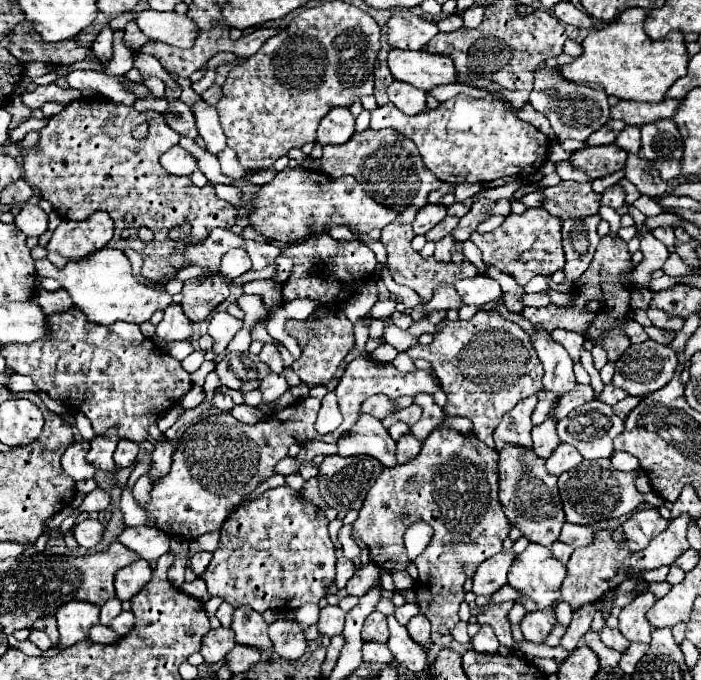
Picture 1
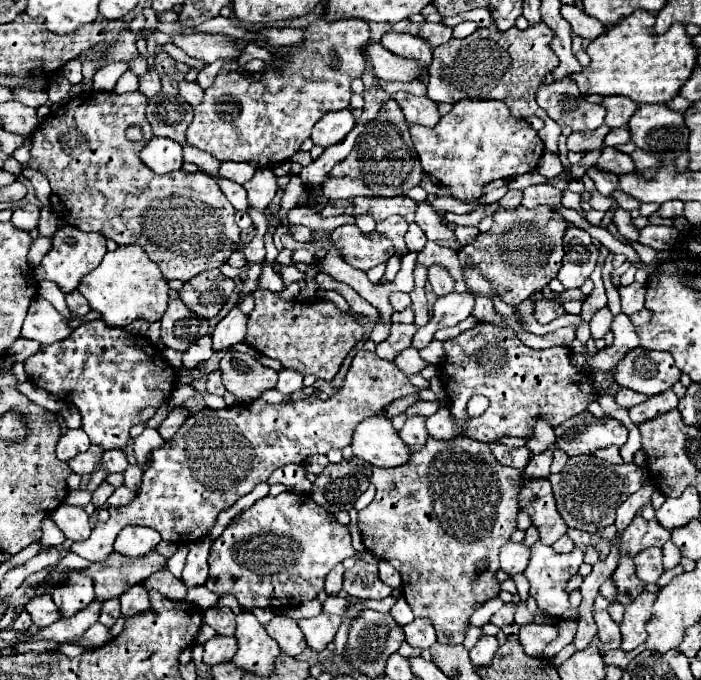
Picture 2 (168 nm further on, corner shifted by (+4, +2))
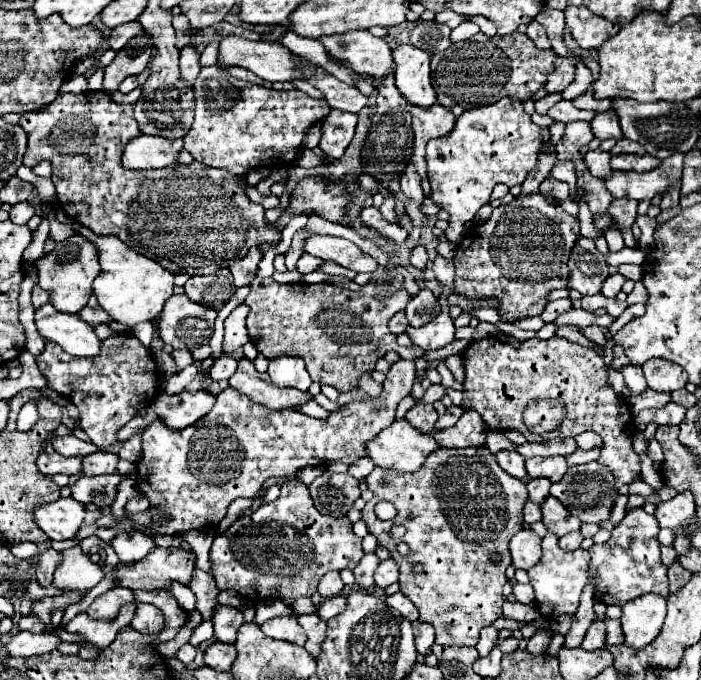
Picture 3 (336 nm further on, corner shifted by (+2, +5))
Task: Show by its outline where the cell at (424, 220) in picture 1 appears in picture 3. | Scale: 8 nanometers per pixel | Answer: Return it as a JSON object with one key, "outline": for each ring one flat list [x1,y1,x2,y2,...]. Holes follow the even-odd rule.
{"outline":[[416,246,416,248,412,250,408,264,410,264,410,266,414,266,414,268,418,268,418,270,424,270,424,268,428,266,428,256,426,256,424,246]]}

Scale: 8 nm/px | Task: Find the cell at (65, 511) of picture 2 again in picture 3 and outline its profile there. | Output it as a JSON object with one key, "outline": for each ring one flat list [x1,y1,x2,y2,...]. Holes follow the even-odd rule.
{"outline":[[58,498,56,502,38,506,34,522,50,540,70,540,84,522,84,506,74,502,74,498]]}

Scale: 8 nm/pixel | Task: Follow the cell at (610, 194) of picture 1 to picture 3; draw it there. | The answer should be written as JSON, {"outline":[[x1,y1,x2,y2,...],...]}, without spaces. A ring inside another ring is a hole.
{"outline":[[594,148,594,150,588,150,584,154,584,160,586,160,590,172,596,178,606,178,606,176,612,174,612,168,610,168,610,152,604,152,600,148]]}

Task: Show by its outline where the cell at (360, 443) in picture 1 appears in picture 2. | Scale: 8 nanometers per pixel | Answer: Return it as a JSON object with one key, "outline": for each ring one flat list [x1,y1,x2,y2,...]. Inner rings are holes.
{"outline":[[368,417,354,429,352,451,374,467,398,467,410,459,410,449,402,443,388,417]]}

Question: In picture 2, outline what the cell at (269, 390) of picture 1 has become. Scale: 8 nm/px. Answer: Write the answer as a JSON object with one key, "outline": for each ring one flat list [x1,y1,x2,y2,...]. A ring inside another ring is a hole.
{"outline":[[282,369,278,373,278,383,276,383,276,391,284,393,284,395,290,395,294,391,300,391,302,389,302,375,292,371,292,369]]}

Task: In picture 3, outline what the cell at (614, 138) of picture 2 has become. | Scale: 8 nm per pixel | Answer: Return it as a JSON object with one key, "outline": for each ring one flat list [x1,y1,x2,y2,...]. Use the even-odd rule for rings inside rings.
{"outline":[[606,110,606,112,598,112,594,116,594,120,590,122,590,128,594,132,596,138,600,140,608,140,608,138,622,138,622,130,618,124,618,116,614,114,614,110]]}

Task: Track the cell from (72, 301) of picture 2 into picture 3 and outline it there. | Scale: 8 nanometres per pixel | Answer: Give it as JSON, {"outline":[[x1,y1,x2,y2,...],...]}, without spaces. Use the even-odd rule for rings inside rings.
{"outline":[[92,296,88,306,80,312,80,318,86,320,88,324,110,324,112,318,102,310,102,306,98,306,98,300]]}

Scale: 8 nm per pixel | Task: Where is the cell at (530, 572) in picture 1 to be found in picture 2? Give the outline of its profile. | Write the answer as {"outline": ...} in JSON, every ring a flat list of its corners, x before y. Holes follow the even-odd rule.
{"outline":[[536,541,536,543,532,545,532,557,530,557,528,569,524,571,524,577,526,577,528,583,530,583,530,595,536,599,538,607,540,607,546,615,558,619,558,617,562,617,564,611,570,607,570,605,568,605,568,593,564,591,564,587,566,587,568,579,570,579,574,573,578,573,578,567,582,565,582,561,584,561,584,553,582,553,582,549,578,549,578,547,574,547,574,551,570,551,568,555,560,555,560,553,556,553,552,547,542,545,540,541]]}

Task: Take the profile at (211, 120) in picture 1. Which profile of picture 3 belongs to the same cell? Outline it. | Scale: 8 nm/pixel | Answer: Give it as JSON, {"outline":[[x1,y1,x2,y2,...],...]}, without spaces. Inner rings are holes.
{"outline":[[184,46,180,50,180,72,182,72,182,78,192,86,192,82,198,78,198,72,200,72,200,52,194,48,194,46]]}

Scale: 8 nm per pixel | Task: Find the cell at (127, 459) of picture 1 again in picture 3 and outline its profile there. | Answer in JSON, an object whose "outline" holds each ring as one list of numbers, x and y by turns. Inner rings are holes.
{"outline":[[96,452,84,458,82,464,82,474,84,476,100,476,100,474,112,474,116,472,118,456,110,452]]}

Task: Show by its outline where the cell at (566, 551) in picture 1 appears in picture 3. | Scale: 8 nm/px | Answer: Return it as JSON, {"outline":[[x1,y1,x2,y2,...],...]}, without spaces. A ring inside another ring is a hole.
{"outline":[[570,532,570,534,566,534,566,536,560,538,560,546,564,550,576,550,576,548,580,548,582,540,584,540,584,536,580,532]]}

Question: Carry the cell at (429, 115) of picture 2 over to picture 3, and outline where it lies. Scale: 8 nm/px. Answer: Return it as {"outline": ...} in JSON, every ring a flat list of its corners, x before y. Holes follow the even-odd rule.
{"outline":[[434,104,430,108,410,106,412,112,412,130,414,130,414,148,412,148,412,162,418,168,420,176,427,178,426,142,430,138,446,138,454,128,456,116,450,108]]}

